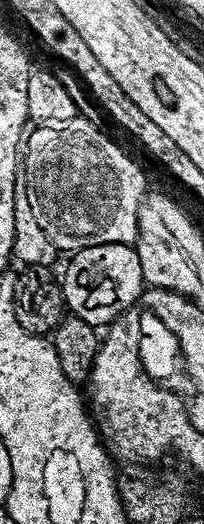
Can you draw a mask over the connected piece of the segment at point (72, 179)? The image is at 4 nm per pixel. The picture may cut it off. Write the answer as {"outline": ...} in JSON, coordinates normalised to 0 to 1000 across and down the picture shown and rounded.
{"outline":[[[436,233],[147,246],[113,279],[113,359],[191,435],[230,443],[284,479],[667,464],[681,397],[721,368],[711,332]]]}

